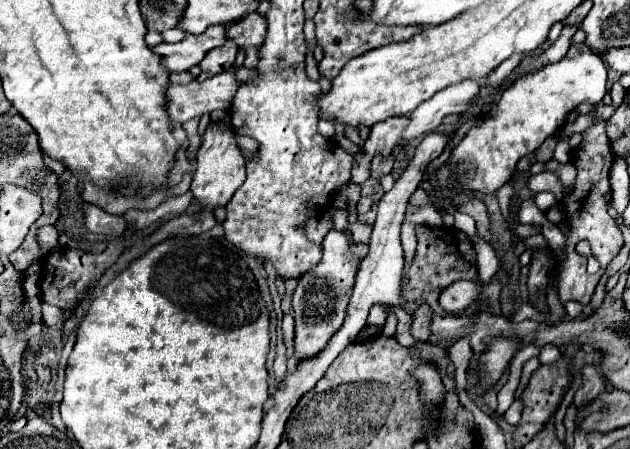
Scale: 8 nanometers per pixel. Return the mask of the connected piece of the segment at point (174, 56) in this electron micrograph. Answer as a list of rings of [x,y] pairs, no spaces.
[[[211,25],[201,35],[187,35],[179,43],[159,43],[153,47],[155,53],[163,55],[163,63],[169,71],[187,71],[193,65],[199,65],[207,51],[223,45],[227,39],[227,25]]]

